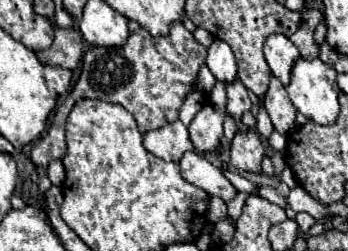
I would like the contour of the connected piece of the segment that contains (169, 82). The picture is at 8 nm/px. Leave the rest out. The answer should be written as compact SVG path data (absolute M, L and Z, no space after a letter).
M174 23L168 37L152 37L146 29L130 33L120 47L92 47L82 59L82 73L70 95L56 109L54 119L46 131L46 137L30 151L34 165L48 165L54 159L62 159L66 153L64 127L70 109L78 99L104 99L108 103L122 105L138 123L140 133L148 133L156 127L172 123L178 119L178 111L186 95L196 87L198 71L206 61L206 47L200 45L194 35L182 25Z

